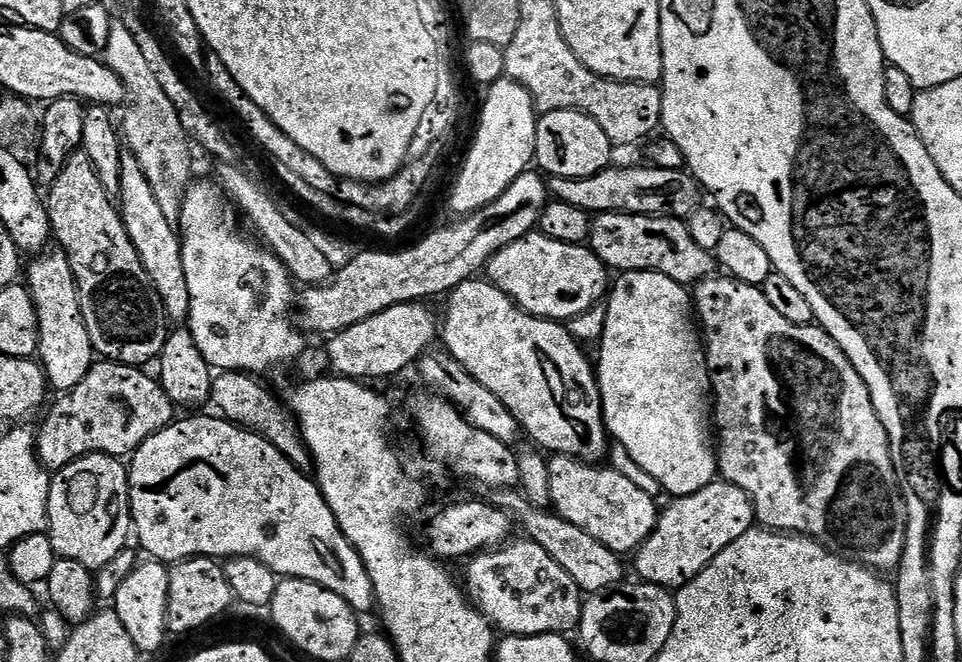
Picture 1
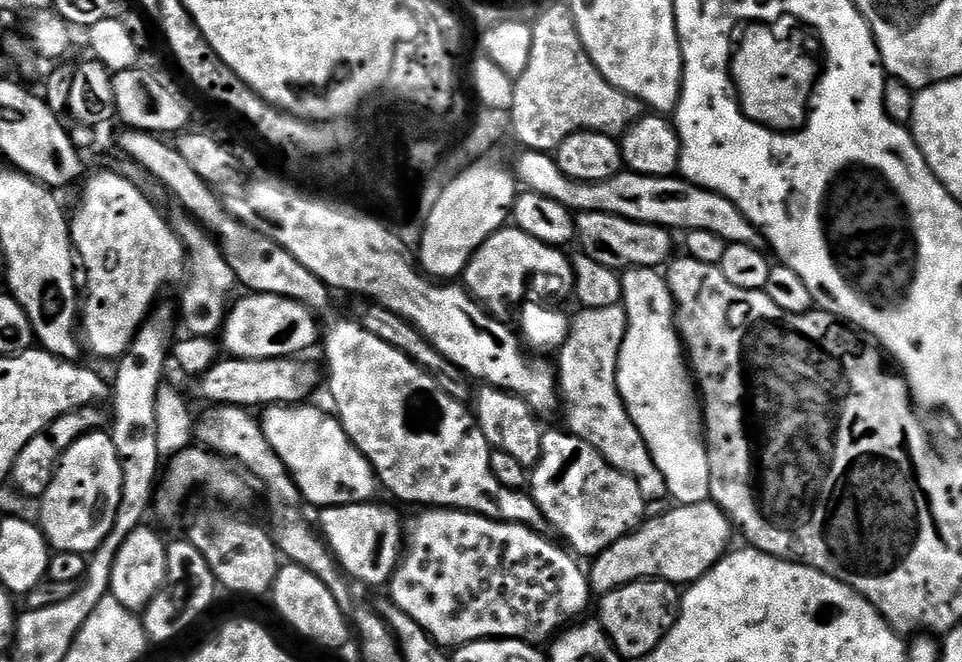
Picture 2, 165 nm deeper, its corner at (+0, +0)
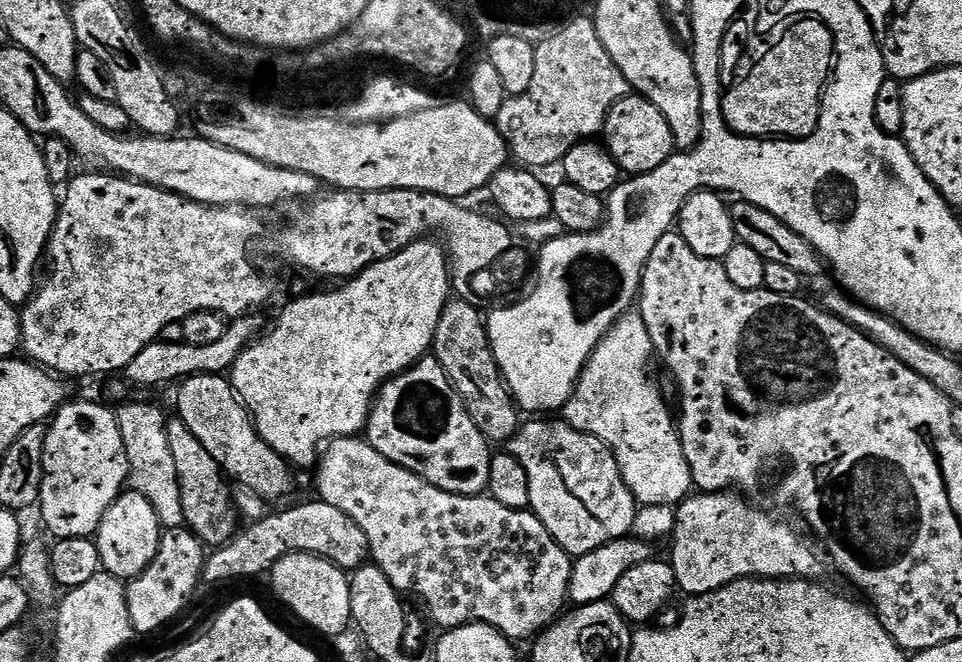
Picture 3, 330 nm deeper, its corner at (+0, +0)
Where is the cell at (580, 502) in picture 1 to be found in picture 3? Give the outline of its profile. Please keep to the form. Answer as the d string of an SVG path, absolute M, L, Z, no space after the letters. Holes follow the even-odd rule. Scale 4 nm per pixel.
M532 418L532 420L523 425L516 435L516 439L511 441L510 451L514 458L518 458L518 462L522 462L522 470L526 470L526 478L530 482L530 502L528 508L533 512L542 522L542 526L546 526L548 533L554 537L564 547L568 555L575 558L577 556L585 556L594 550L598 550L602 546L606 546L615 540L623 540L632 531L632 523L638 511L638 503L632 495L631 490L626 486L626 482L620 473L618 462L612 457L612 452L605 444L598 438L594 438L585 432L579 432L577 428L572 428L567 422L561 422L556 418Z

